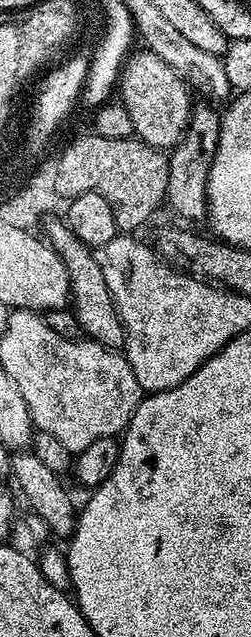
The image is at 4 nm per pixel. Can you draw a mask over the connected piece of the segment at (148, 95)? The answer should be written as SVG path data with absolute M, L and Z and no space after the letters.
M144 48L138 50L129 54L119 74L119 88L121 84L119 101L131 115L134 135L157 150L168 151L177 145L177 141L185 135L185 130L189 126L190 87L186 79L177 74L175 68L171 68L171 64L163 64L163 60L150 50Z

